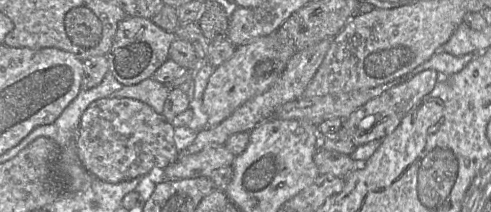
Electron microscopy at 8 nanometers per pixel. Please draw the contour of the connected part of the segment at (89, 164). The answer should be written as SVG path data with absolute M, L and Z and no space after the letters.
M104 97L92 102L81 116L77 150L84 168L107 183L120 183L148 174L154 168L165 169L179 159L174 141L174 127L152 107L132 98Z

